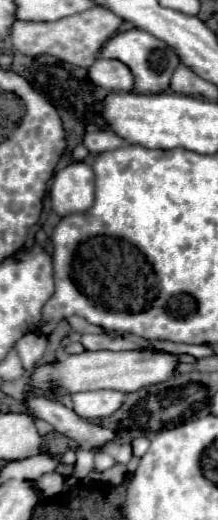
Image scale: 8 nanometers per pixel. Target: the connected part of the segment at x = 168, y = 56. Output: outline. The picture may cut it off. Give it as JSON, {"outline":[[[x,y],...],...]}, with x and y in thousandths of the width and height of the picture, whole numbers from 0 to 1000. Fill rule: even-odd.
{"outline":[[[592,56],[592,60],[546,60],[518,67],[463,94],[472,113],[537,113],[573,121],[619,152],[619,175],[638,179],[739,179],[766,175],[775,152],[812,129],[812,106],[794,94],[766,90],[766,83],[739,83],[739,75],[702,71],[693,63],[656,56]]]}

